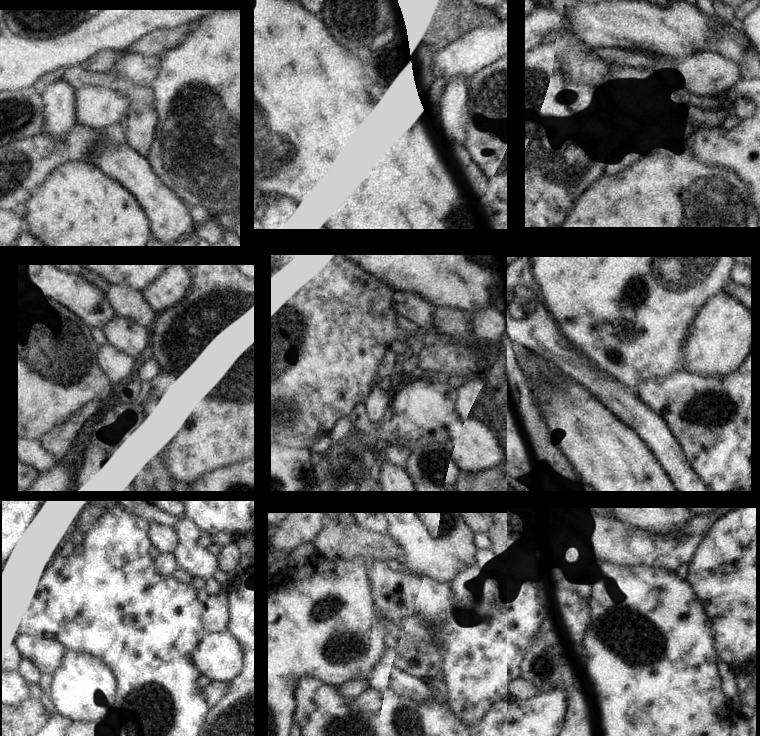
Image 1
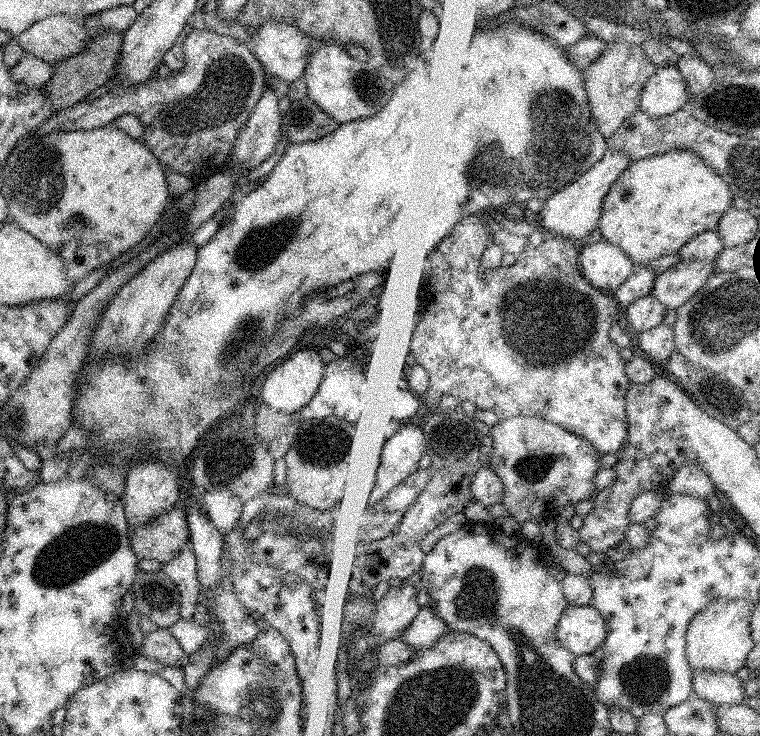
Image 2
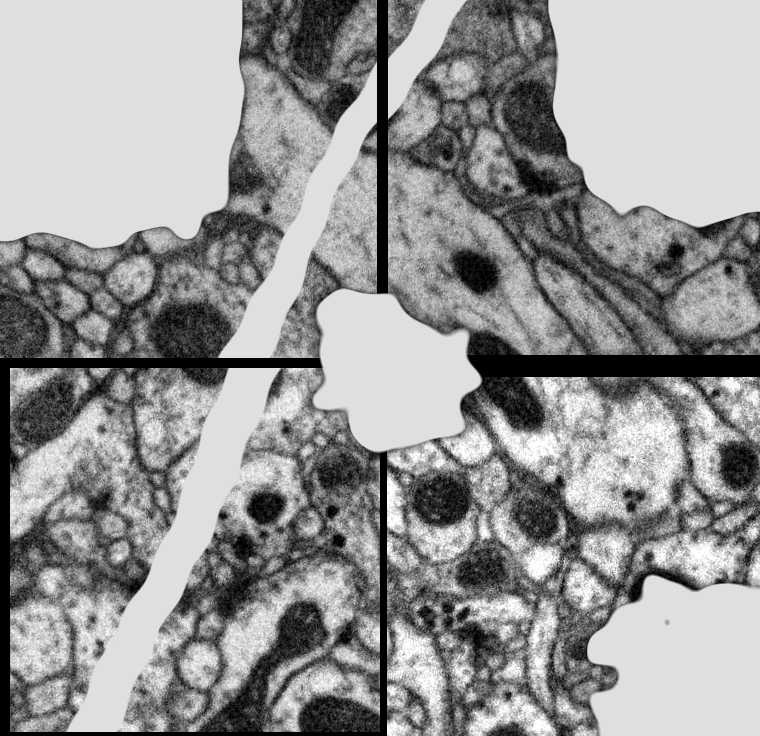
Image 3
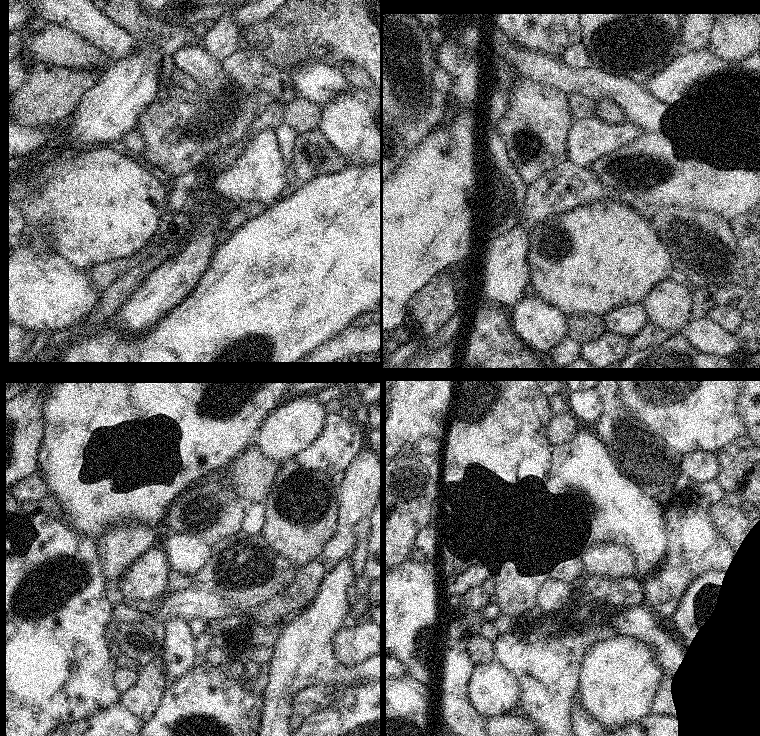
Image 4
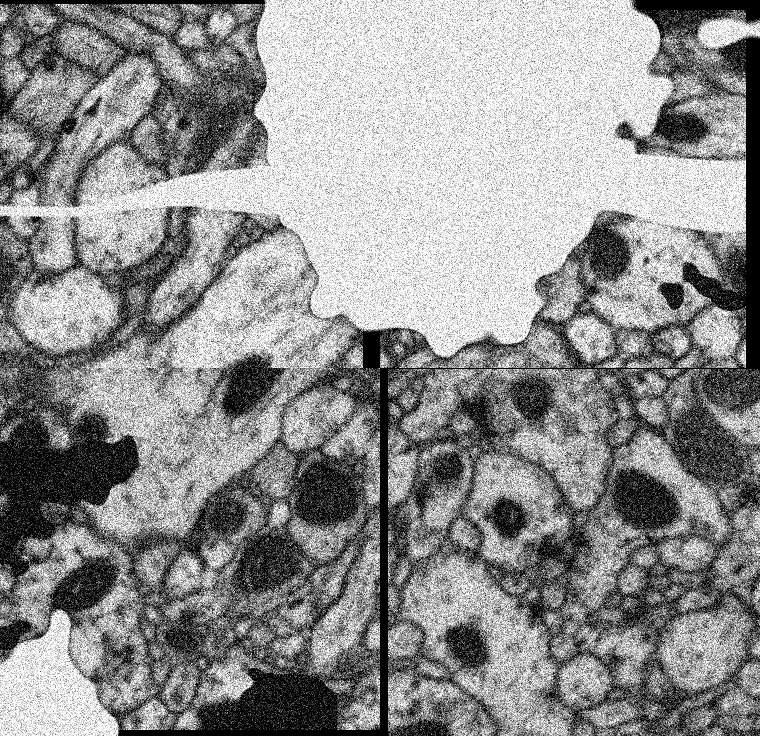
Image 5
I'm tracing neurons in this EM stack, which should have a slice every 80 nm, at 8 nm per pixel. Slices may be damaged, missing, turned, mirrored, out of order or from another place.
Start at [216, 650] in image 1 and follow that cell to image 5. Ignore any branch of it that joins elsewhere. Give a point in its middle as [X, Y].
[585, 682]

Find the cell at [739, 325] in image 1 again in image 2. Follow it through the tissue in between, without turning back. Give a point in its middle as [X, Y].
[17, 269]

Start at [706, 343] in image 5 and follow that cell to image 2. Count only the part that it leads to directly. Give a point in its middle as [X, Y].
[736, 228]

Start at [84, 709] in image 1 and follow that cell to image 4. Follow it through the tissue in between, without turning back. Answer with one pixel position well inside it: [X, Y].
[619, 675]

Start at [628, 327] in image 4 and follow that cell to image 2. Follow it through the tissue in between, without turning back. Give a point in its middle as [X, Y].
[704, 248]

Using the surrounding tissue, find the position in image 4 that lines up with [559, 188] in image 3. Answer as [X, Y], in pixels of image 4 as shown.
[185, 183]

